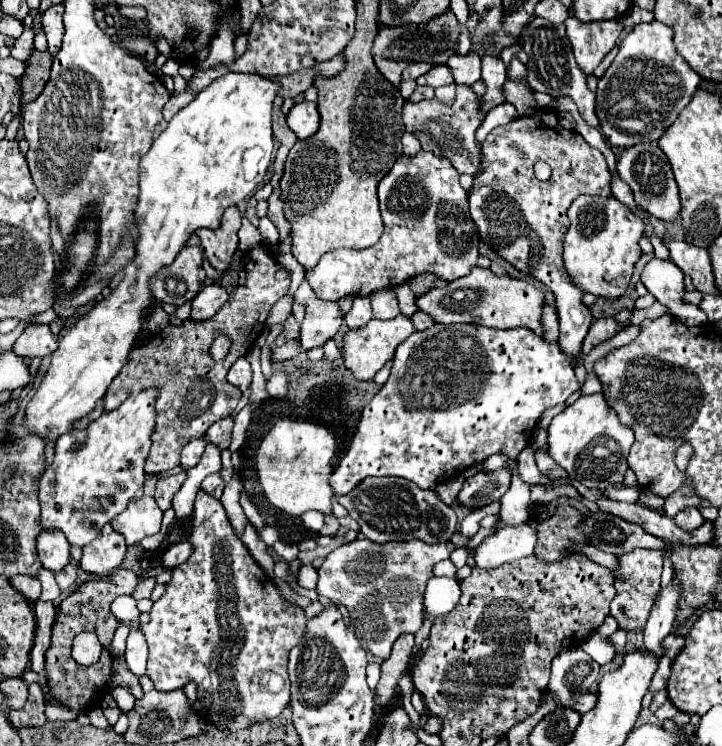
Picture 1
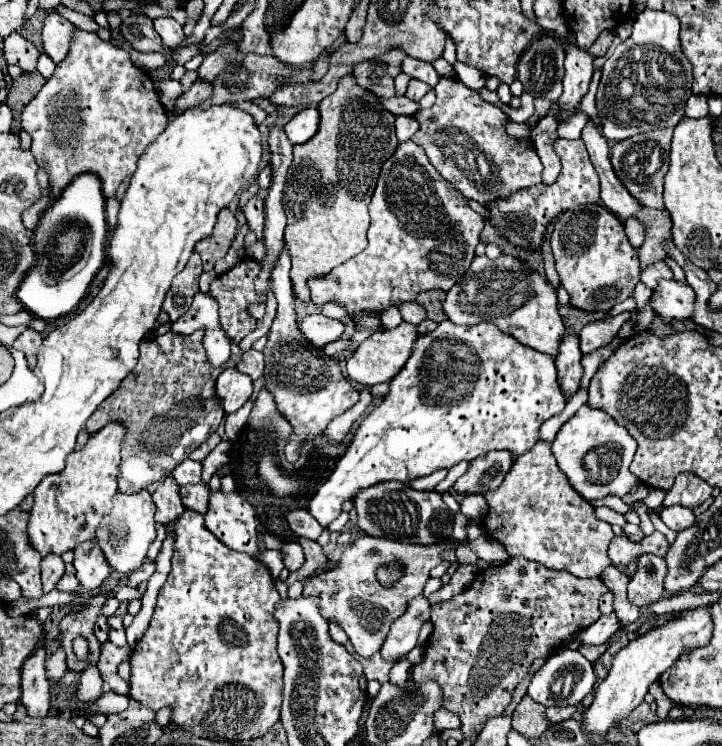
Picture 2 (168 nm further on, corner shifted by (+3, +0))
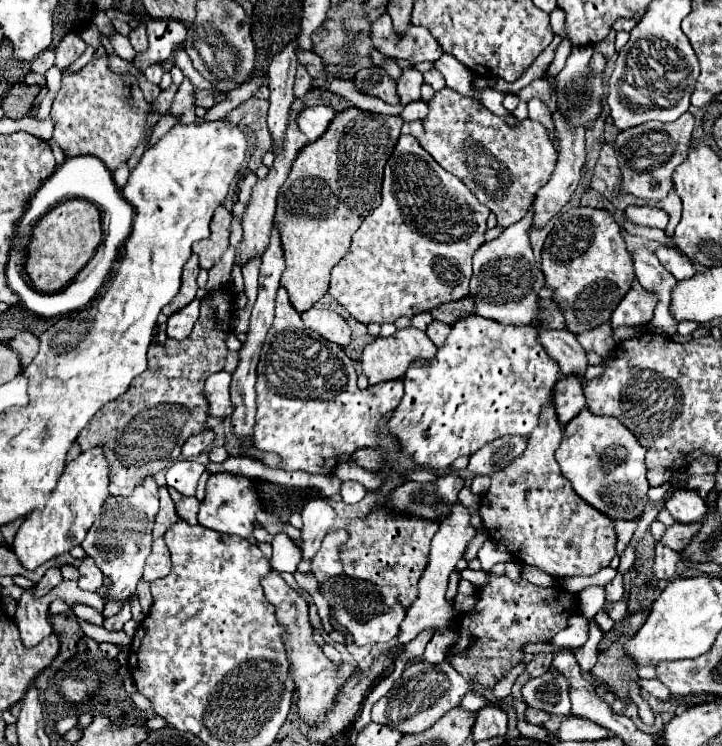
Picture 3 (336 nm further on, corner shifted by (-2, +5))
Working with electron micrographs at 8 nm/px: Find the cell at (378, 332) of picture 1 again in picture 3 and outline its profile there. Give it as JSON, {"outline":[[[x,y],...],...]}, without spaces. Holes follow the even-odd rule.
{"outline":[[[399,329],[393,337],[377,337],[373,343],[369,343],[361,355],[361,363],[363,363],[363,373],[369,379],[369,385],[377,385],[383,381],[393,381],[393,379],[403,379],[409,365],[415,359],[433,359],[437,353],[437,347],[429,341],[429,337],[415,329]]]}

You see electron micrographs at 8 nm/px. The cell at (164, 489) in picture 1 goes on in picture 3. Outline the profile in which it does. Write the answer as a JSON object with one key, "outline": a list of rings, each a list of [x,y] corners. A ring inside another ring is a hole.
{"outline":[[[161,487],[159,489],[159,499],[161,499],[161,507],[159,507],[159,513],[157,513],[157,519],[155,519],[155,525],[153,525],[153,539],[157,537],[163,537],[165,531],[179,521],[177,517],[177,511],[175,511],[175,505],[167,493],[167,487]]]}

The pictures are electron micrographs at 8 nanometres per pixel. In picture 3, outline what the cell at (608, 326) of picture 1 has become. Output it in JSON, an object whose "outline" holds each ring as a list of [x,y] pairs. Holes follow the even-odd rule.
{"outline":[[[637,279],[633,281],[629,293],[617,305],[611,317],[611,325],[647,325],[653,317],[653,309],[657,305],[657,295],[645,289]]]}

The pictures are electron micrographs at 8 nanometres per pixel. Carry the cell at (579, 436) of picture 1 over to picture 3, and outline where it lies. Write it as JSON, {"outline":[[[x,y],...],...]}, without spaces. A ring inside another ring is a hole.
{"outline":[[[583,409],[577,417],[573,417],[567,427],[565,427],[565,437],[555,453],[555,459],[561,467],[561,473],[571,481],[573,491],[591,507],[595,507],[597,511],[601,511],[603,515],[607,515],[609,519],[617,521],[633,521],[637,519],[643,511],[645,505],[649,501],[647,491],[649,491],[649,483],[645,479],[647,467],[643,463],[645,457],[645,447],[639,445],[639,441],[633,437],[633,433],[629,433],[629,429],[625,429],[625,425],[621,425],[615,417],[599,417],[589,413],[589,409]]]}

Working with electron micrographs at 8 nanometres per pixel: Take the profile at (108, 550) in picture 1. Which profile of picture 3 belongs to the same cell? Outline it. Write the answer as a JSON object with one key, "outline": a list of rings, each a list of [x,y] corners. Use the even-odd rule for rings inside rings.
{"outline":[[[85,557],[81,561],[81,565],[79,565],[79,573],[81,573],[81,577],[77,581],[79,589],[93,593],[93,591],[97,591],[103,585],[103,573],[97,569],[97,565],[95,565],[93,559]]]}

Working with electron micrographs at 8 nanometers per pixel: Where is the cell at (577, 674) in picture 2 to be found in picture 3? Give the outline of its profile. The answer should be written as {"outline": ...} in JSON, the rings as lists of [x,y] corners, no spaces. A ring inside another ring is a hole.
{"outline":[[[543,673],[541,677],[527,681],[521,693],[527,707],[535,707],[553,715],[569,715],[571,711],[567,681],[561,675]]]}

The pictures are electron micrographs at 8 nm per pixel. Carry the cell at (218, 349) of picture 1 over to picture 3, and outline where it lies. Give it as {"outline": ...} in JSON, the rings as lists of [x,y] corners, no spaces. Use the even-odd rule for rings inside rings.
{"outline":[[[199,299],[191,301],[189,305],[185,305],[181,311],[173,313],[169,319],[167,319],[167,337],[169,339],[175,339],[175,341],[181,341],[185,337],[189,337],[197,317],[199,317]]]}

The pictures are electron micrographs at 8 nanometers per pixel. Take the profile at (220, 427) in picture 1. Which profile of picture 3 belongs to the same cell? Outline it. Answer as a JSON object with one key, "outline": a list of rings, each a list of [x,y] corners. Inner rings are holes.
{"outline":[[[203,431],[203,433],[197,433],[197,435],[189,437],[189,439],[185,441],[185,445],[183,445],[183,457],[185,457],[185,459],[197,457],[199,453],[203,453],[203,451],[211,445],[213,437],[215,437],[213,431]]]}

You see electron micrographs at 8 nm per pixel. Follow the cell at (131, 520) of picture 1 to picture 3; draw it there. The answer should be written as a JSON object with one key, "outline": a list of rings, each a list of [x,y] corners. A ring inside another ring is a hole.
{"outline":[[[145,477],[129,497],[107,497],[101,515],[95,519],[93,527],[89,529],[85,541],[81,543],[87,557],[91,557],[101,573],[109,579],[111,585],[107,585],[107,597],[105,601],[117,601],[123,603],[137,587],[145,559],[151,549],[151,529],[153,521],[159,509],[159,497],[157,497],[157,483],[153,477]]]}

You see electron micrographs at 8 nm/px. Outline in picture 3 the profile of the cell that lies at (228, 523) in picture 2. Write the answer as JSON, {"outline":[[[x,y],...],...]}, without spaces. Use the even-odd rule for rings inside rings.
{"outline":[[[215,473],[207,481],[205,499],[201,501],[197,519],[207,529],[213,529],[219,533],[229,533],[229,535],[239,535],[239,537],[247,539],[253,533],[253,523],[255,523],[257,511],[259,511],[257,491],[247,477],[237,475],[237,473]]]}

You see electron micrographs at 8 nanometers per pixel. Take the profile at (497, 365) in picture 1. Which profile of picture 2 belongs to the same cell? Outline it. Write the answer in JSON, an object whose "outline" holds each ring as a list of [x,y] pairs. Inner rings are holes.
{"outline":[[[444,320],[434,332],[418,336],[408,362],[390,380],[390,392],[362,418],[334,472],[312,496],[308,512],[320,522],[320,526],[328,526],[340,516],[346,500],[376,482],[398,480],[406,484],[442,468],[450,470],[462,460],[476,460],[494,450],[508,450],[516,460],[540,440],[538,428],[542,422],[560,414],[564,406],[566,394],[558,382],[554,356],[520,344],[490,322],[456,326],[450,320]]]}

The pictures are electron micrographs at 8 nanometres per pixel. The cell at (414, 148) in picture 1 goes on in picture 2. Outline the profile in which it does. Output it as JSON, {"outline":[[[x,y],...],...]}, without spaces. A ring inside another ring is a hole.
{"outline":[[[398,116],[396,118],[398,142],[408,142],[416,130],[418,130],[418,122],[412,116]]]}

